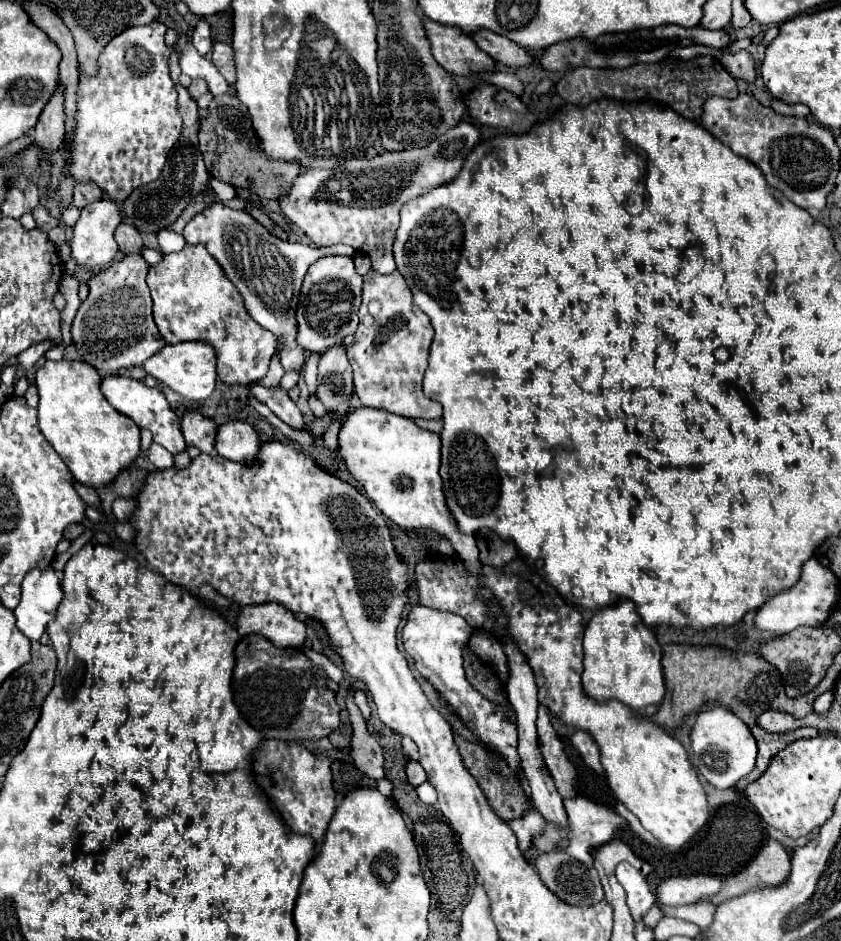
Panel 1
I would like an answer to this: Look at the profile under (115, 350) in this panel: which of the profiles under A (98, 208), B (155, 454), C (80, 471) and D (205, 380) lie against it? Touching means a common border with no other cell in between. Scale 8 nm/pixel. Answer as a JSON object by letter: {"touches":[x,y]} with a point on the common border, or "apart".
{"A":{"touches":[104,268]},"B":"apart","C":{"touches":[90,364]},"D":{"touches":[153,354]}}

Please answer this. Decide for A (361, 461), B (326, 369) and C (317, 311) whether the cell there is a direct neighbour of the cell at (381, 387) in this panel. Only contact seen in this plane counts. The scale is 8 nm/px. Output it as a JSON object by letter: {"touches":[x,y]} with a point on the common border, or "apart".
{"A":{"touches":[386,410]},"B":{"touches":[352,369]},"C":{"touches":[359,306]}}

